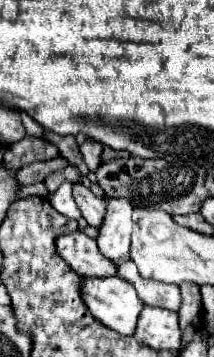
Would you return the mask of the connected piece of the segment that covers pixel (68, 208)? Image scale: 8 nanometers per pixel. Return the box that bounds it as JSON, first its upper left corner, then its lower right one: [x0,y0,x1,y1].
[49,181,81,219]

